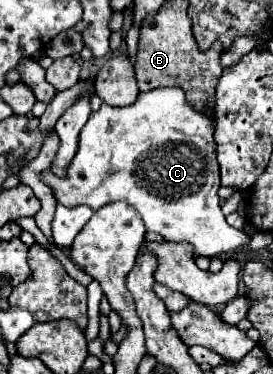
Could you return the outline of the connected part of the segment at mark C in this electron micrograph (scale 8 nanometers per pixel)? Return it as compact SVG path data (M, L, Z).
M158 87L148 93L140 93L136 103L128 107L102 105L96 113L90 113L90 119L82 127L78 151L66 167L66 175L58 177L52 173L52 167L48 167L40 173L40 177L48 187L52 187L58 203L66 207L84 203L96 211L106 203L126 201L138 211L148 231L160 233L168 241L188 241L194 245L196 255L214 257L222 253L238 253L250 243L250 237L242 229L228 225L220 209L220 171L212 123L206 115L186 103L184 91L178 87Z

